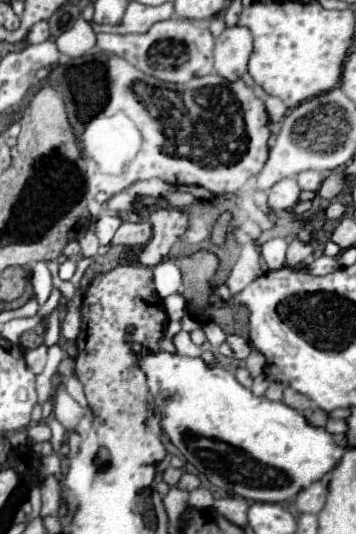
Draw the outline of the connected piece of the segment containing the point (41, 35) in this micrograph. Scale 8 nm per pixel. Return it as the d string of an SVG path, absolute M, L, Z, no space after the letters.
M41 20L41 22L37 22L37 24L33 24L33 26L29 28L29 32L27 32L27 36L25 36L25 42L27 42L27 44L41 44L41 42L45 42L47 38L49 38L49 26L47 26L45 20Z

